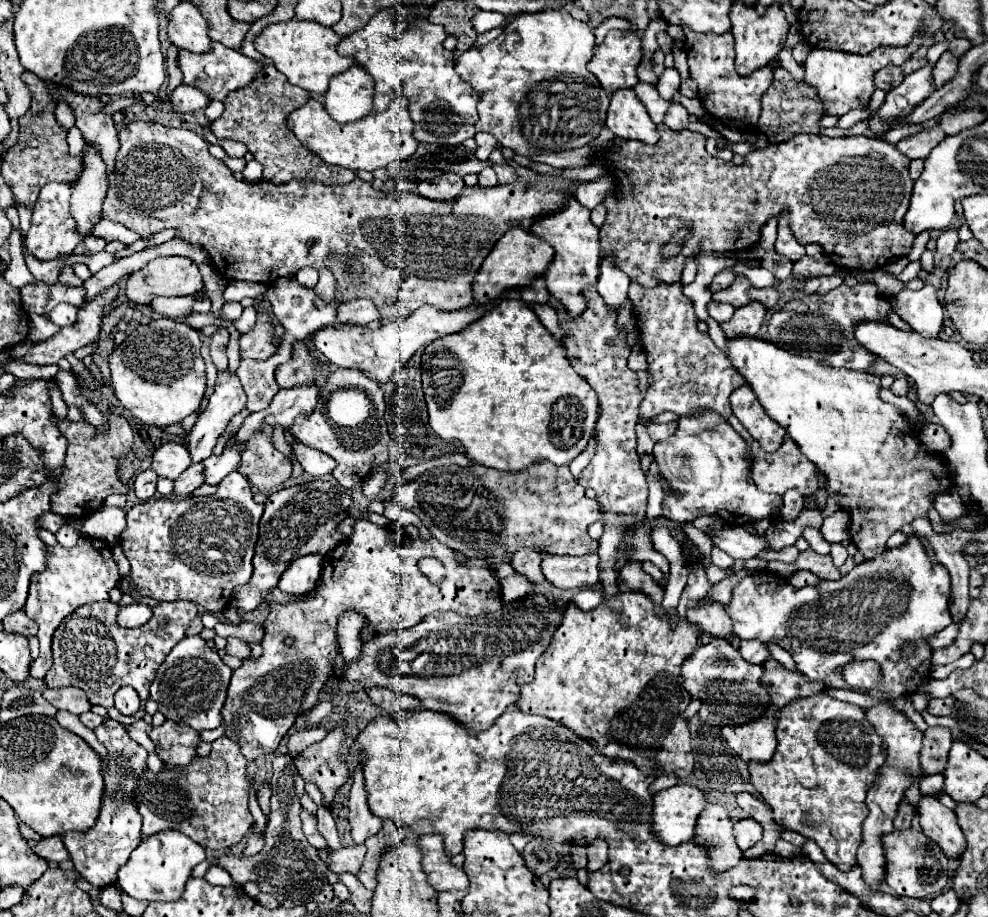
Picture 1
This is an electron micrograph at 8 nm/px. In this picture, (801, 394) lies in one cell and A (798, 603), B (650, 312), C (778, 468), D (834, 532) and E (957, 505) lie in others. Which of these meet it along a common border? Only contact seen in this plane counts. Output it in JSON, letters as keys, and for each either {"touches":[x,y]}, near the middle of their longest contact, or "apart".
{"A":{"touches":[876,555]},"B":{"touches":[736,369]},"C":{"touches":[807,458]},"D":{"touches":[849,522]},"E":{"touches":[936,494]}}

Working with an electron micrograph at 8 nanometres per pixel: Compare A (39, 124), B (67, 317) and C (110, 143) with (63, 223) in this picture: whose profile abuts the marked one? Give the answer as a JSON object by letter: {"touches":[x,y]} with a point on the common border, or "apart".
{"A":{"touches":[48,183]},"B":"apart","C":"apart"}

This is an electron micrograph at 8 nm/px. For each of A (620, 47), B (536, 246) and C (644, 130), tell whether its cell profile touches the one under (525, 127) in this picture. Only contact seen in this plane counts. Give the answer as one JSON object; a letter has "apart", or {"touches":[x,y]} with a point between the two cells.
{"A":{"touches":[595,75]},"B":"apart","C":{"touches":[606,111]}}

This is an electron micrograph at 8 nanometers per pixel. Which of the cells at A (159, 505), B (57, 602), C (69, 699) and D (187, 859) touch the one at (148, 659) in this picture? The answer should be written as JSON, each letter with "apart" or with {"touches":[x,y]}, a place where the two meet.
{"A":{"touches":[173,601]},"B":{"touches":[58,627]},"C":{"touches":[74,686]},"D":"apart"}

